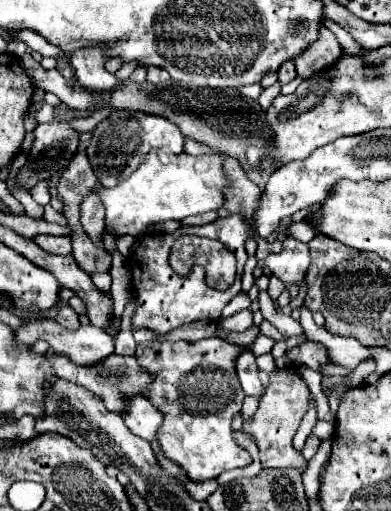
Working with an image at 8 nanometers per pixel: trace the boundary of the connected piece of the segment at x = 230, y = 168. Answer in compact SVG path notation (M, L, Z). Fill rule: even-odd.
M222 153L222 159L224 159L224 175L230 181L230 185L226 185L222 191L224 209L230 213L248 211L248 215L252 215L262 189L248 179L246 171L240 167L240 163L236 159L232 159L224 153Z

